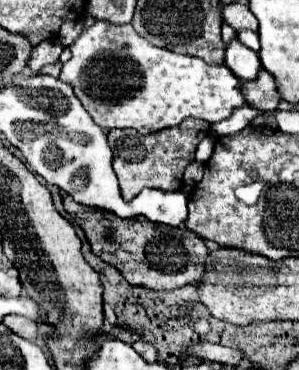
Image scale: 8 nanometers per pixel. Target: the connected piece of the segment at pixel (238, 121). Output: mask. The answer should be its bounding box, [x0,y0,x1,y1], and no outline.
[211,107,259,135]

